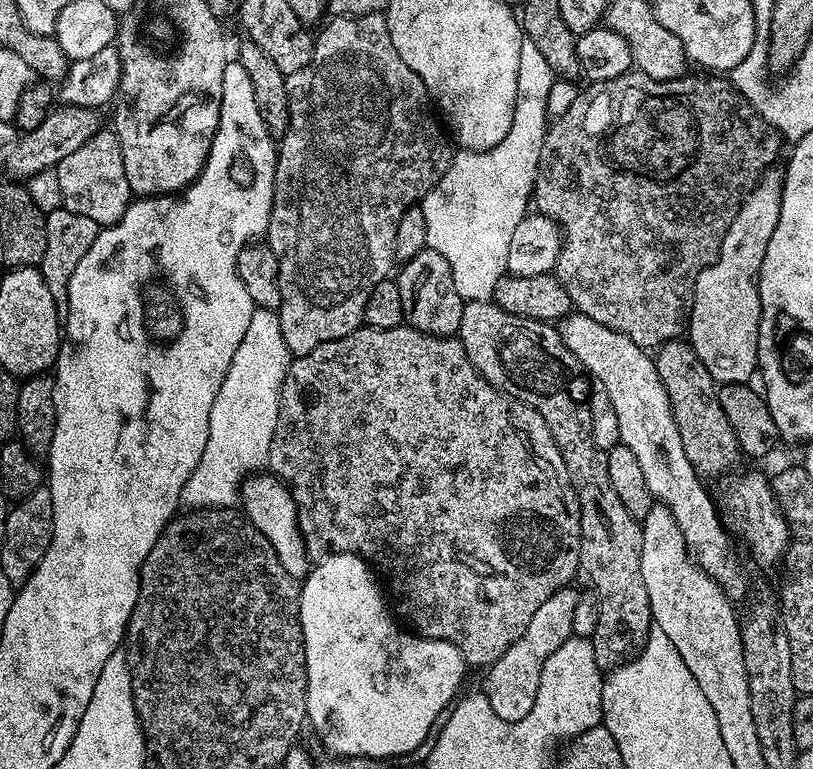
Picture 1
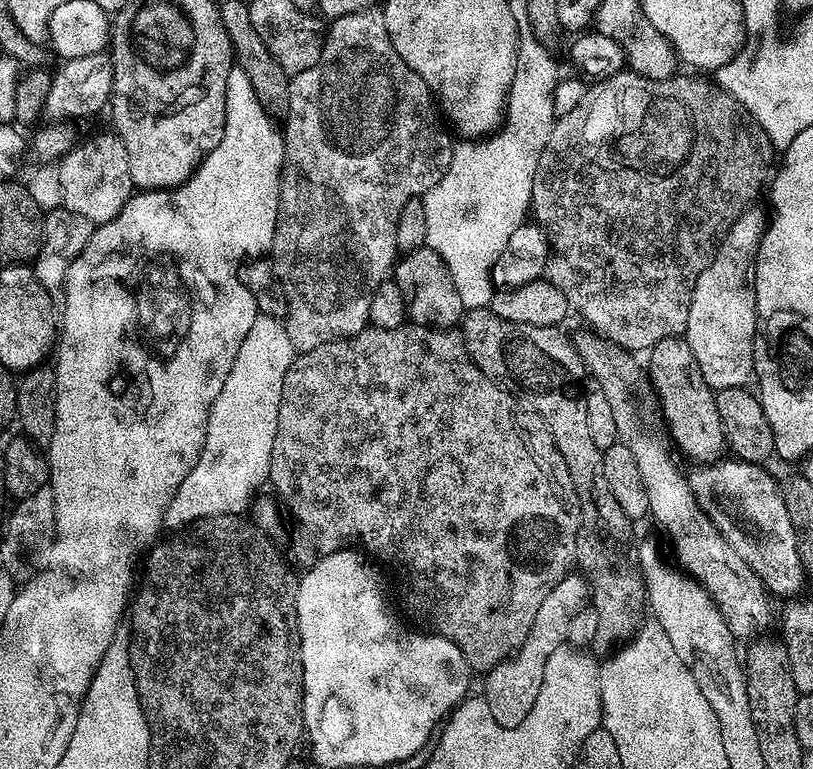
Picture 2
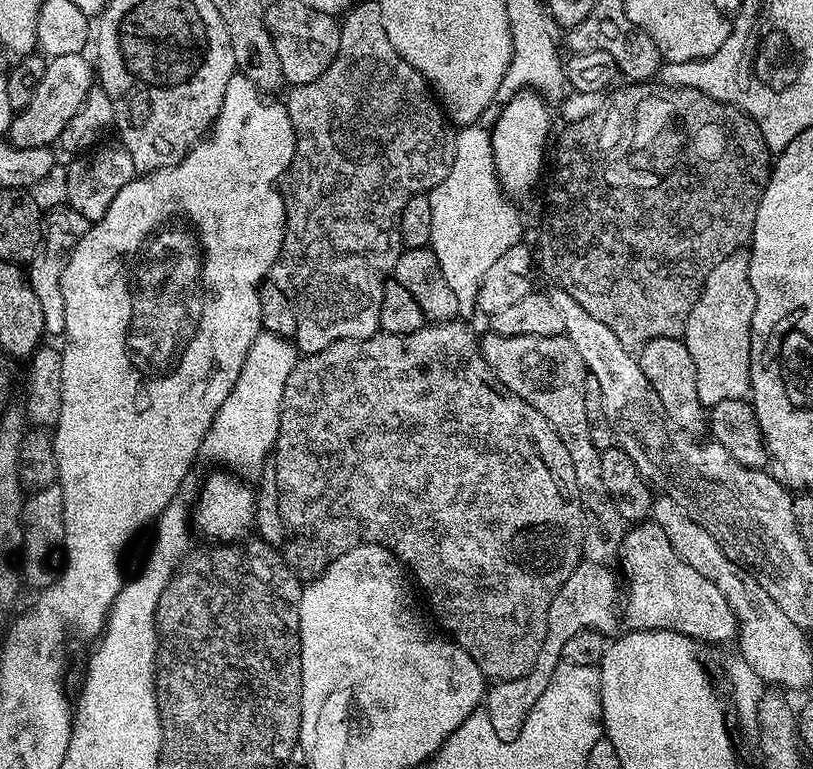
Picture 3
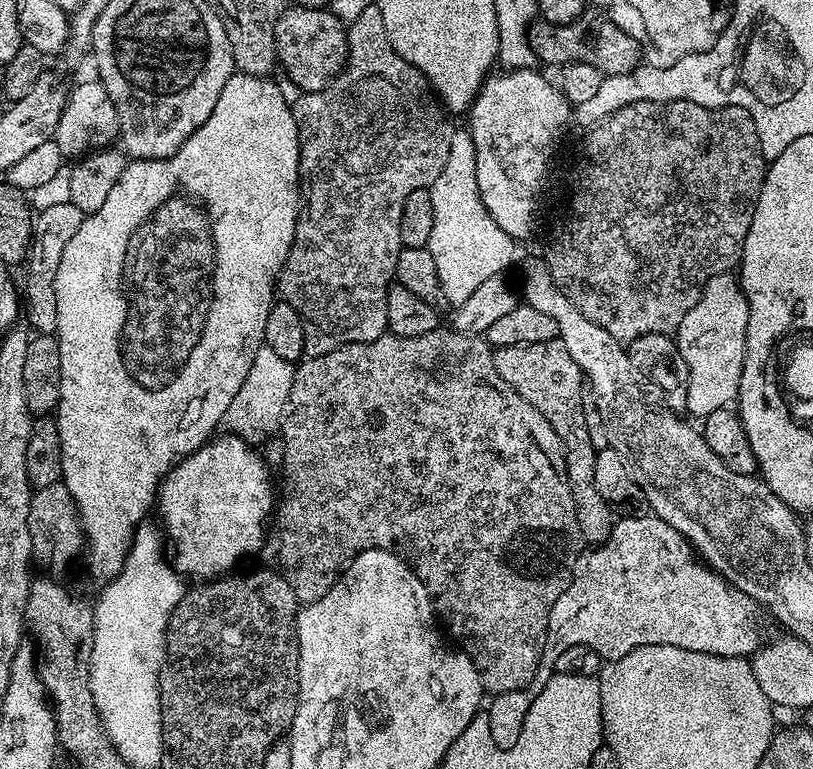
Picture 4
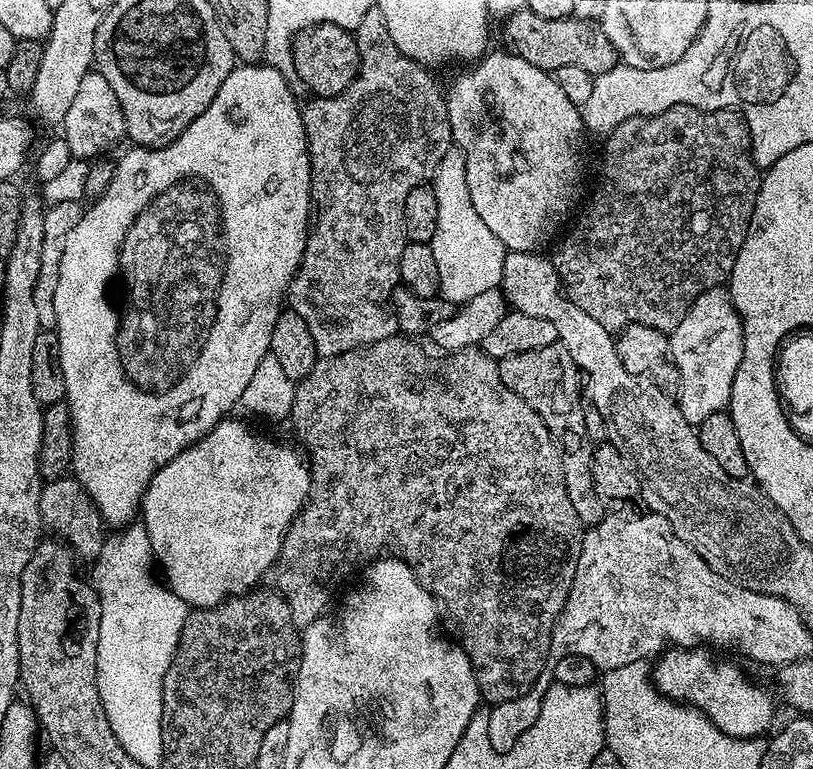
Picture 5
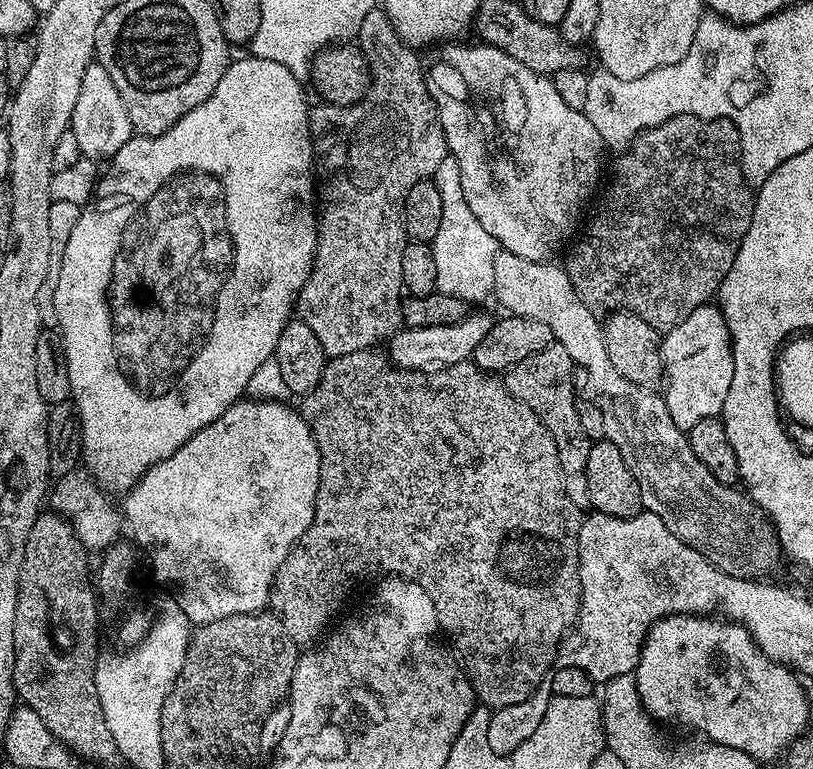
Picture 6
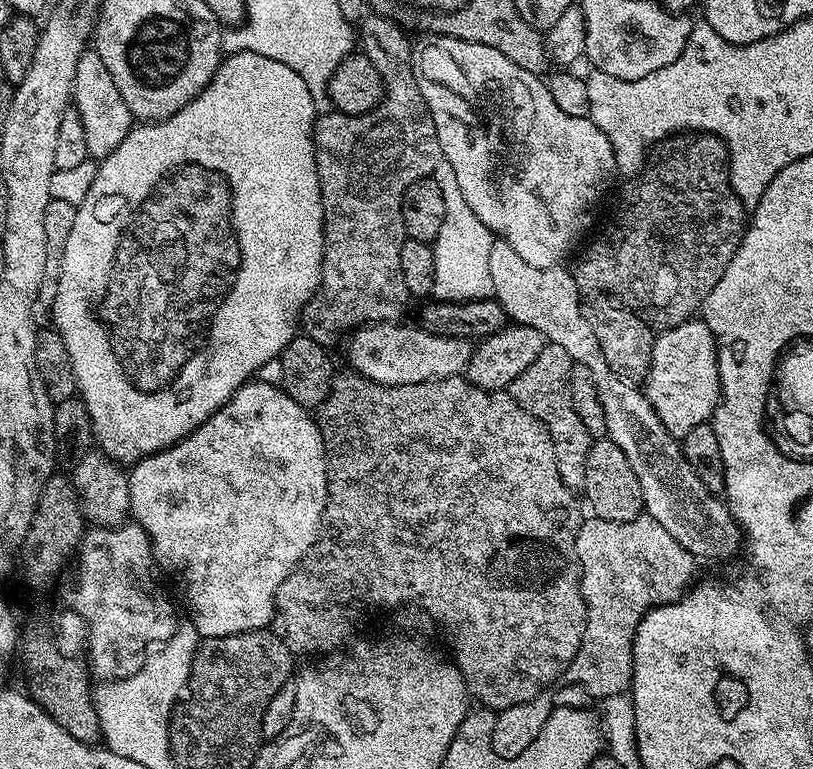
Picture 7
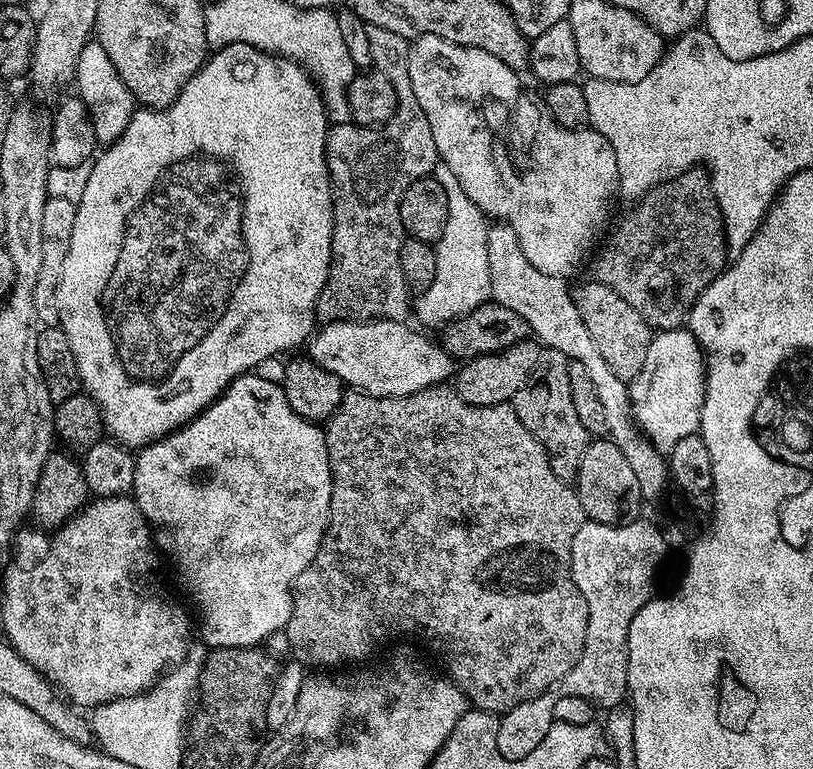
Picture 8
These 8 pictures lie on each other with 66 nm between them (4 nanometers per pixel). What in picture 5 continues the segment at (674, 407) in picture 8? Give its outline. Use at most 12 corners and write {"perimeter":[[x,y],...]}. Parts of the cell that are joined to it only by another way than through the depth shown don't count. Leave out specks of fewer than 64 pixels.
{"perimeter":[[727,287],[706,290],[670,334],[680,413],[727,409],[742,322]]}

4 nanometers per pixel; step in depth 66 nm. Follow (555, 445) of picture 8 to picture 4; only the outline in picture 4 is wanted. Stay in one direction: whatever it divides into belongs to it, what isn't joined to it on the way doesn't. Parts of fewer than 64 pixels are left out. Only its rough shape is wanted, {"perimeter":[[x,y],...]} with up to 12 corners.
{"perimeter":[[558,338],[497,348],[502,382],[559,434],[583,539],[612,533],[586,381]]}

